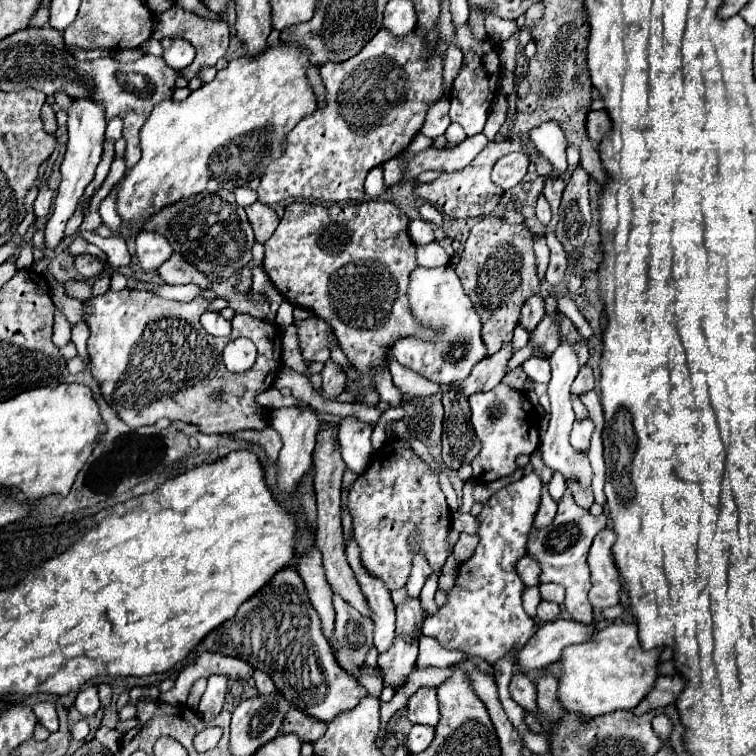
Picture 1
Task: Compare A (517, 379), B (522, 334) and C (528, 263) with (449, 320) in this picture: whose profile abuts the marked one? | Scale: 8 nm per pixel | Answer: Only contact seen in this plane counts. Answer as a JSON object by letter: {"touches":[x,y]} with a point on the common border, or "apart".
{"A":"apart","B":"apart","C":{"touches":[473,308]}}

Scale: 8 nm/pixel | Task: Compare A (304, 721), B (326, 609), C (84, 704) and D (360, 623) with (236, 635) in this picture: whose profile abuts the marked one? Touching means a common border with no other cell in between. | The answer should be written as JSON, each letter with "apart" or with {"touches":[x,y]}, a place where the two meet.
{"A":{"touches":[310,715]},"B":{"touches":[313,606]},"C":"apart","D":{"touches":[340,665]}}

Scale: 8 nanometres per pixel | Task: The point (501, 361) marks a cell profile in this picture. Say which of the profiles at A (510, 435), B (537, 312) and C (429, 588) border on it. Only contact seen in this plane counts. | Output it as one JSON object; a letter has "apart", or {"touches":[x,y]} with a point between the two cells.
{"A":{"touches":[485,391]},"B":"apart","C":"apart"}

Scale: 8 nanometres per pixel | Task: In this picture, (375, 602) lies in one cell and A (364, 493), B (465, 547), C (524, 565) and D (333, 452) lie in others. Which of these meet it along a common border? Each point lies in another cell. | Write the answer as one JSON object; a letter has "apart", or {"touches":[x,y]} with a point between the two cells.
{"A":{"touches":[366,568]},"B":"apart","C":"apart","D":{"touches":[357,581]}}

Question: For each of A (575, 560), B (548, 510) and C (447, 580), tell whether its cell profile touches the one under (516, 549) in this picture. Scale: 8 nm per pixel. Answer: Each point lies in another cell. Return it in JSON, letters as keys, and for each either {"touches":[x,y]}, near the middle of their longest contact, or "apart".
{"A":{"touches":[527,539]},"B":{"touches":[538,503]},"C":{"touches":[455,578]}}

